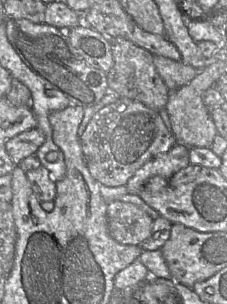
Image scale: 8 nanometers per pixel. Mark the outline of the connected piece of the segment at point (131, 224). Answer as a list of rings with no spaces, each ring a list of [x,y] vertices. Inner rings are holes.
[[[111,201],[106,215],[109,233],[118,243],[141,245],[151,235],[154,219],[133,203]]]

